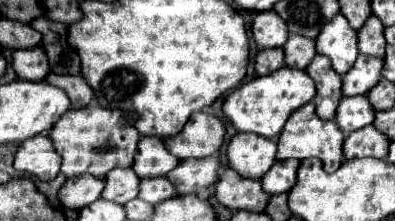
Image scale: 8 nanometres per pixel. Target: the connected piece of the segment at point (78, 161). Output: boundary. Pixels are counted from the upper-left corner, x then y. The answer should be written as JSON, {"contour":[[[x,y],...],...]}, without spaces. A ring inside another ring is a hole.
{"contour":[[[100,105],[70,109],[50,131],[50,139],[54,139],[56,151],[62,157],[62,173],[66,177],[92,173],[104,179],[106,173],[116,167],[132,167],[140,139],[134,119],[136,115],[126,115],[120,109],[104,109]]]}

